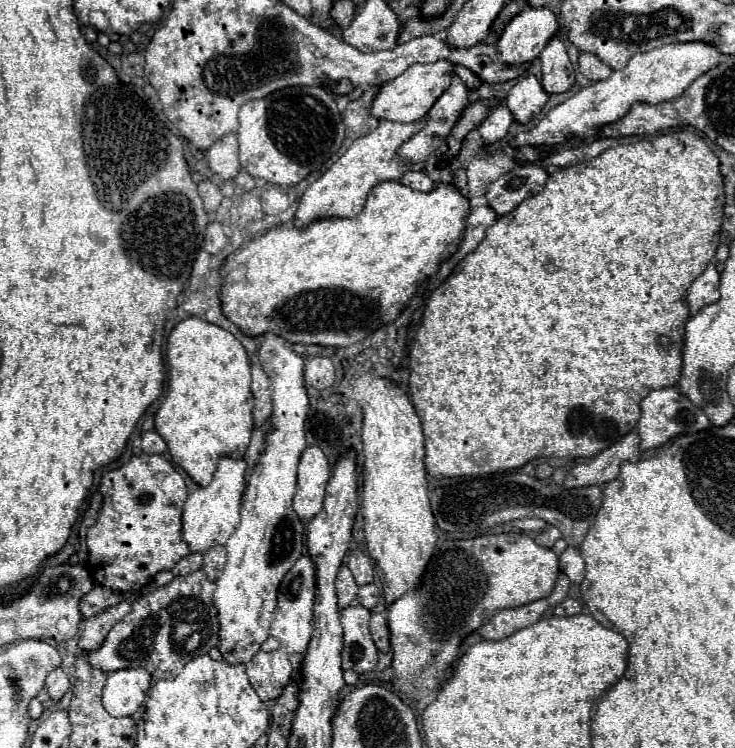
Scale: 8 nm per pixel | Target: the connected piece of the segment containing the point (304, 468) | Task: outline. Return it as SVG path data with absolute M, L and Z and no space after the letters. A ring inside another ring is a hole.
M307 447L297 469L297 493L293 497L293 511L301 519L311 519L323 507L325 485L331 467L319 447Z

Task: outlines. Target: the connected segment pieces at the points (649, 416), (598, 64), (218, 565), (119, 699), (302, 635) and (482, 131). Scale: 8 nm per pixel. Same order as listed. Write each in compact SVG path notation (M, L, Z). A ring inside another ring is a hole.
M663 387L651 391L643 401L641 401L641 419L637 425L637 431L641 435L641 449L653 449L665 445L671 437L679 433L697 433L709 425L709 417L695 407L685 395L681 395L679 387Z
M581 53L579 55L579 69L591 81L607 79L611 75L611 69L593 53Z
M221 545L203 553L203 571L207 573L209 581L217 581L221 577L225 563L227 563L227 553L225 553L225 547Z
M143 667L113 671L103 689L103 707L113 717L133 715L143 705L151 687L151 675Z
M301 555L293 569L283 577L281 589L277 593L277 611L271 623L271 635L281 641L281 647L287 653L307 651L309 639L313 635L313 603L315 603L315 565L309 555Z
M501 105L489 113L489 117L477 127L477 131L485 139L485 143L497 143L507 135L511 123L513 123L513 117L509 109Z

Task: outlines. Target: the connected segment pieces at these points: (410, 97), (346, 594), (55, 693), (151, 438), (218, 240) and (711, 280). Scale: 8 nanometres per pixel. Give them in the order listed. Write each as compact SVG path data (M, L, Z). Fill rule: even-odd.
M447 59L431 63L431 65L413 65L403 75L387 81L381 87L379 95L373 101L373 115L379 119L389 119L389 121L399 121L399 123L411 123L411 121L423 119L429 113L429 109L437 103L437 99L449 89L451 75L459 77L469 89L479 89L483 85L483 81L473 71L469 71L463 65L455 65Z
M341 565L341 569L339 569L335 587L337 587L337 597L339 597L337 605L339 605L339 611L343 611L345 607L349 607L357 599L357 593L359 593L359 587L353 581L353 575L345 565Z
M61 667L53 669L49 675L47 675L47 691L51 695L51 699L61 699L65 695L65 691L69 689L69 677L65 675L65 671Z
M157 431L143 433L141 441L143 441L143 451L145 453L165 453L165 449L167 449L165 441L161 439L161 435Z
M211 221L207 225L207 231L205 231L205 251L209 251L211 255L219 253L223 247L227 245L227 235L225 235L225 225L219 223L219 221Z
M709 265L689 287L687 303L691 315L699 313L703 307L715 303L719 299L719 273L713 265Z

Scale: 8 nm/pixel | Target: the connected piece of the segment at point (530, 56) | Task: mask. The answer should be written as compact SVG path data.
M549 7L525 9L517 13L497 43L501 61L515 65L537 59L559 29L559 21Z

